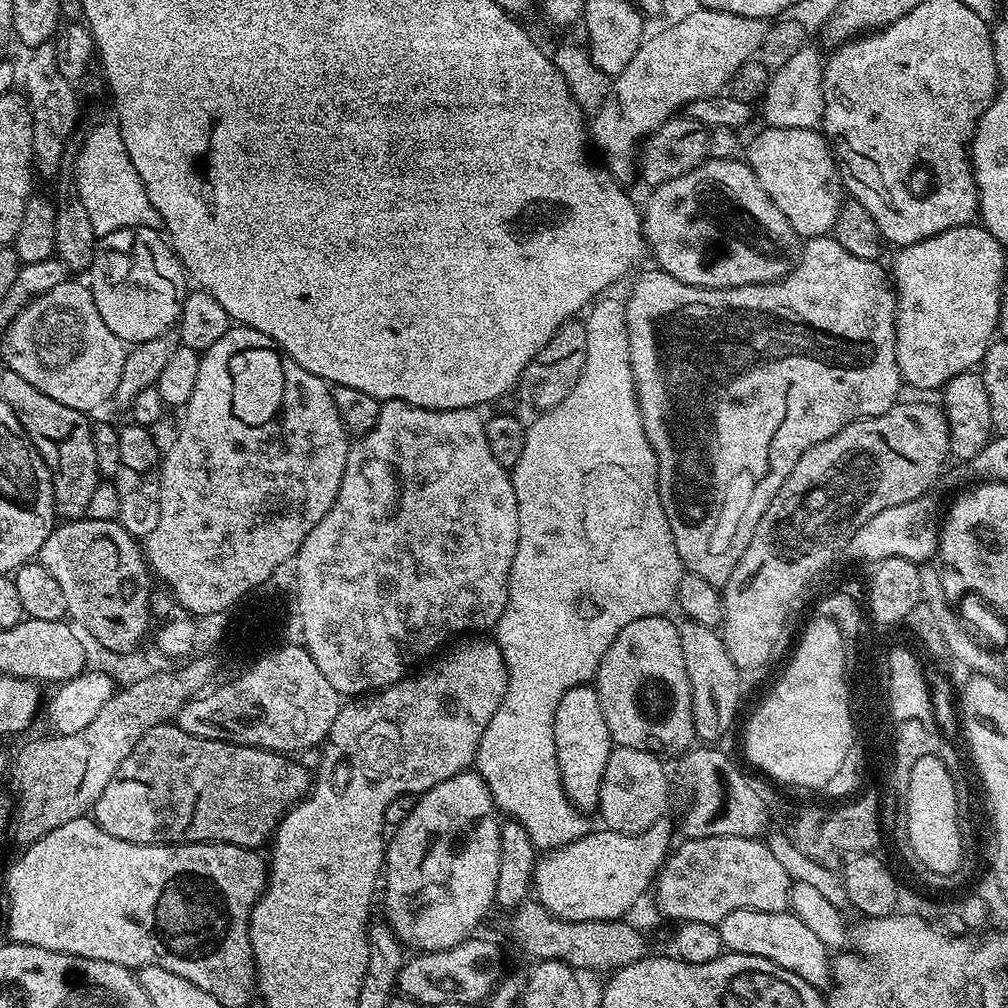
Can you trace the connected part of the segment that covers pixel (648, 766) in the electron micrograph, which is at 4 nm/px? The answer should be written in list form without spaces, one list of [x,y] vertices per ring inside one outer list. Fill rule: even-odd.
[[[634,746],[613,747],[610,758],[606,762],[606,770],[602,774],[600,787],[600,803],[598,813],[604,819],[603,827],[609,832],[618,834],[642,834],[650,830],[658,821],[665,819],[668,808],[668,772],[659,755],[646,750],[634,750]]]

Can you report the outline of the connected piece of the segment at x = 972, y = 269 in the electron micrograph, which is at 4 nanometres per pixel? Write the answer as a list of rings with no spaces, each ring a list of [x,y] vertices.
[[[973,222],[951,228],[937,236],[926,238],[922,242],[903,245],[897,252],[900,253],[897,254],[896,261],[890,264],[890,275],[896,290],[896,353],[898,354],[900,378],[905,385],[913,384],[916,388],[940,390],[950,378],[954,378],[963,372],[973,371],[983,361],[990,341],[997,335],[1000,289],[1006,283],[1006,277],[1004,277],[1004,252],[1006,252],[1006,248],[1005,245],[998,242],[998,238],[994,238],[994,234],[990,234],[990,230],[986,230],[979,223]]]

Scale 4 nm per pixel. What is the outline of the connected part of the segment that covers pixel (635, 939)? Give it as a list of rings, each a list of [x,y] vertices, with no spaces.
[[[529,898],[514,909],[512,916],[512,936],[516,944],[528,956],[533,956],[533,961],[561,960],[569,964],[573,970],[584,972],[604,972],[611,974],[622,966],[630,966],[634,962],[643,960],[646,955],[644,949],[644,936],[632,924],[627,924],[627,919],[599,920],[598,922],[566,922],[554,914],[550,914],[540,905],[540,901]]]

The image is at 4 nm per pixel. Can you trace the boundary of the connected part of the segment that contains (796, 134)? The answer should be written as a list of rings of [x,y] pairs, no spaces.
[[[765,127],[752,140],[748,148],[746,162],[754,170],[754,178],[770,194],[770,202],[786,214],[786,222],[794,226],[796,233],[801,238],[814,236],[827,236],[833,231],[836,219],[839,216],[842,203],[842,173],[838,161],[825,137],[813,129],[778,129]]]

